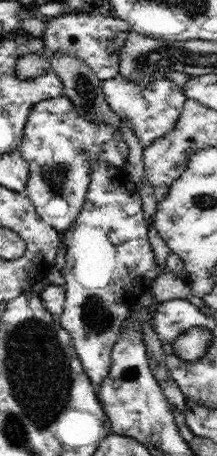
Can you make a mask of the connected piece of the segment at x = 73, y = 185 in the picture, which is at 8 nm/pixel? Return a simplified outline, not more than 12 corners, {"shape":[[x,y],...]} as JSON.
{"shape":[[65,95],[30,109],[24,193],[63,234],[83,208],[88,157],[122,168],[120,131]]}

